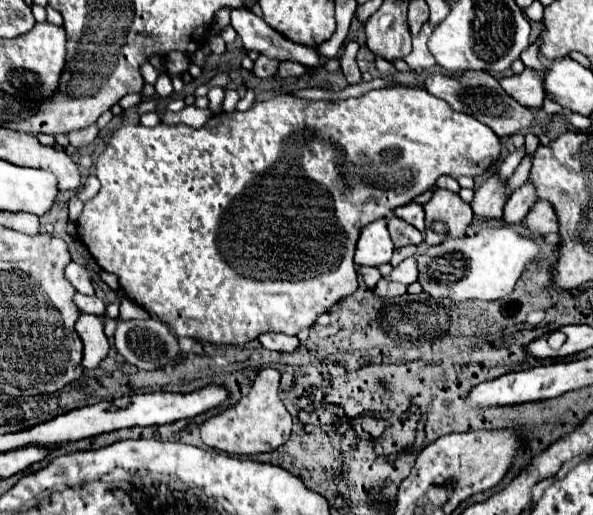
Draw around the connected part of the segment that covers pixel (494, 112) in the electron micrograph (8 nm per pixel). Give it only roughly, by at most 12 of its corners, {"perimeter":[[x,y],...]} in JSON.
{"perimeter":[[435,72],[425,90],[499,138],[527,128],[531,110],[487,72]]}

